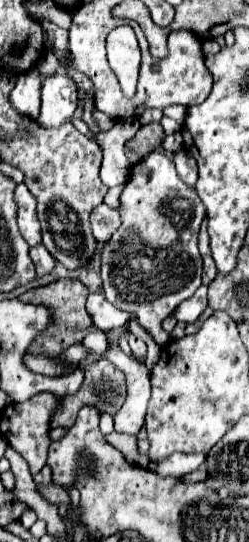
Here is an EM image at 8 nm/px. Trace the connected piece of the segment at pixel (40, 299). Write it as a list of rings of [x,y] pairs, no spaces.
[[[56,279],[50,285],[44,287],[36,287],[30,289],[26,293],[20,295],[22,301],[30,301],[30,303],[42,303],[48,305],[54,313],[54,323],[48,327],[46,333],[42,333],[30,347],[26,353],[30,355],[50,355],[50,357],[58,357],[62,355],[64,349],[80,343],[84,339],[84,335],[88,335],[90,331],[98,331],[98,327],[94,325],[90,313],[86,311],[86,297],[88,297],[88,287],[80,281],[80,279]]]

